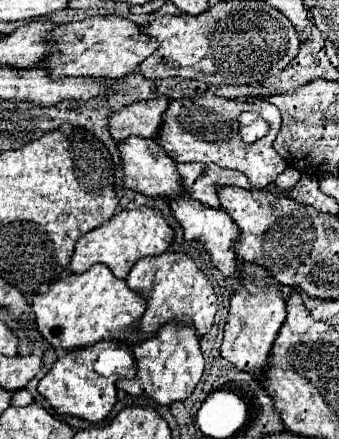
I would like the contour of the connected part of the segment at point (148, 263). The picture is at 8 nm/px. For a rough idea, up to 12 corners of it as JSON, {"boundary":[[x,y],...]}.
{"boundary":[[187,253],[143,257],[127,285],[143,293],[145,333],[175,319],[205,335],[217,313]]}

